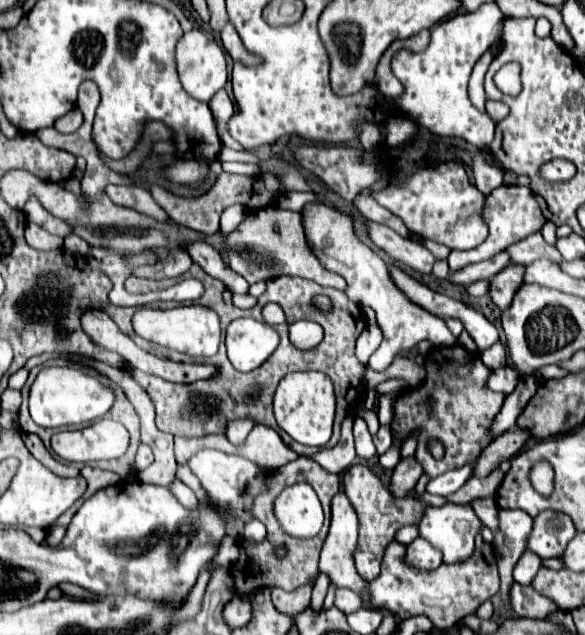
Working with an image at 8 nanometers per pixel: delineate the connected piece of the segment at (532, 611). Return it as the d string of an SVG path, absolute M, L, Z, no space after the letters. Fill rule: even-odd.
M515 582L511 588L511 610L517 616L547 618L559 608L555 608L555 602L547 600L547 596L539 594L533 586L521 586Z

